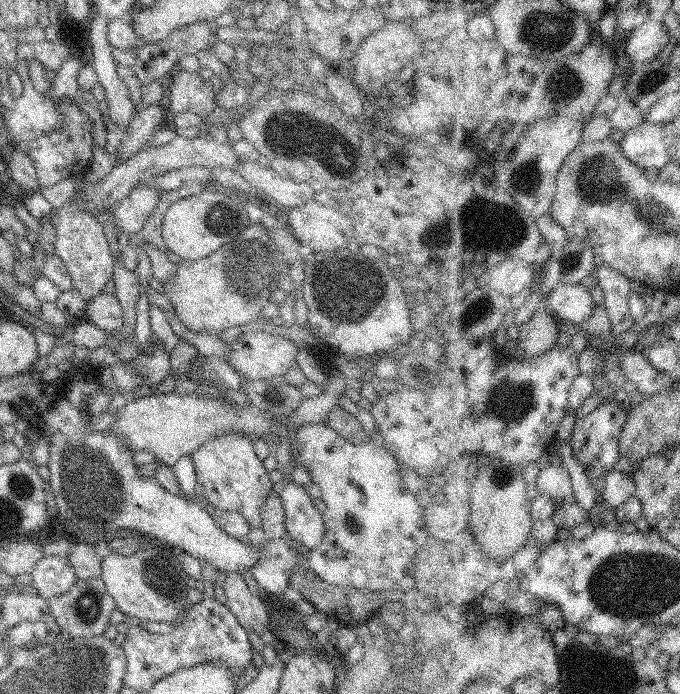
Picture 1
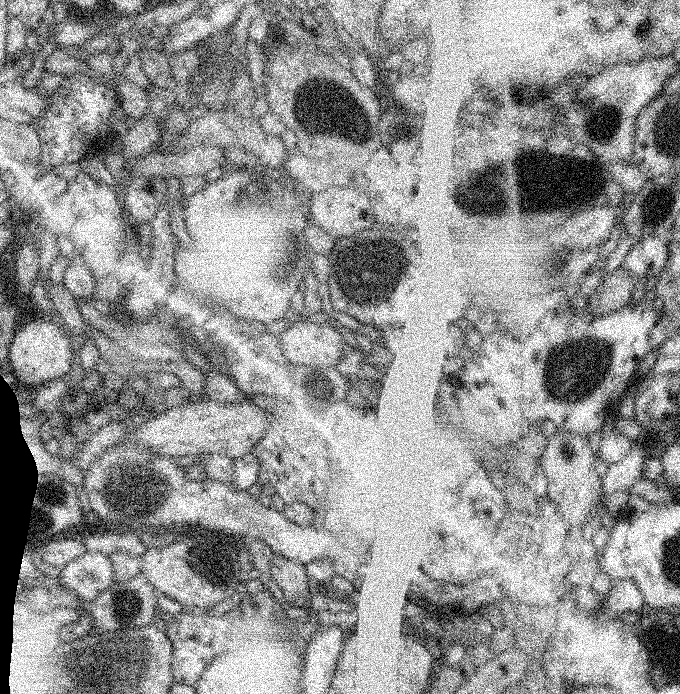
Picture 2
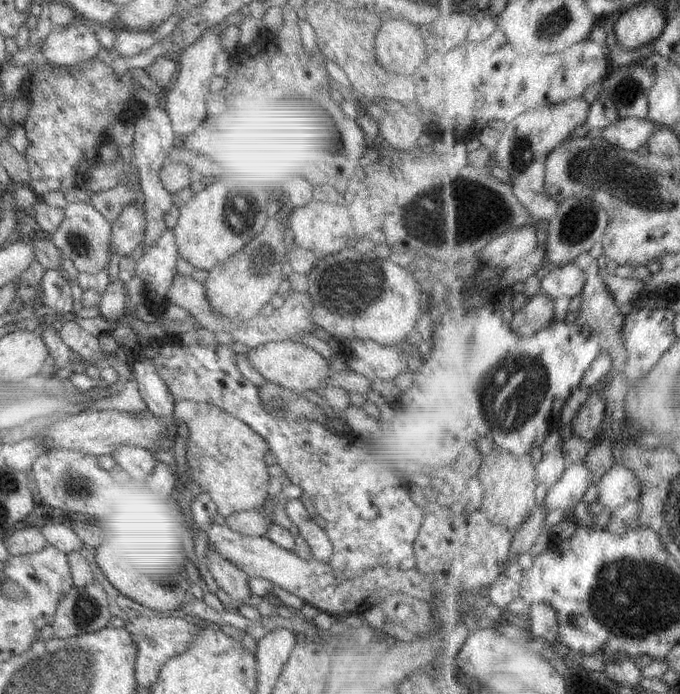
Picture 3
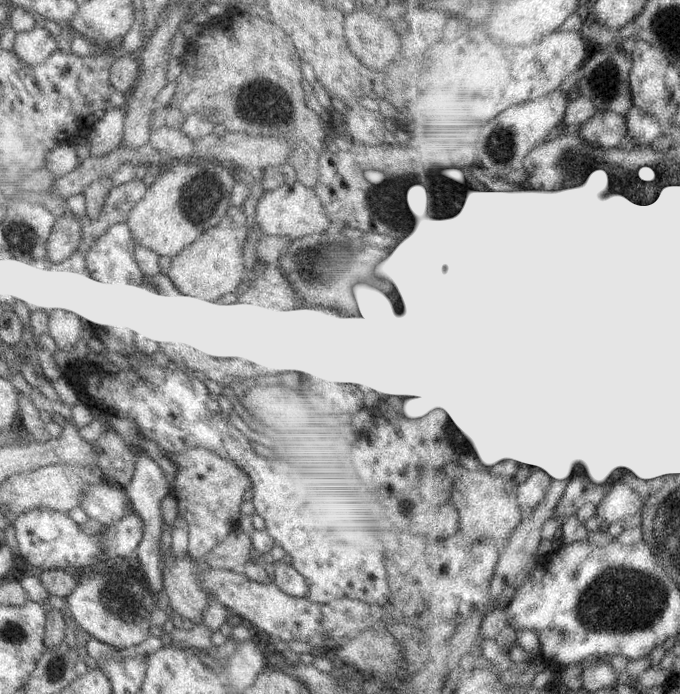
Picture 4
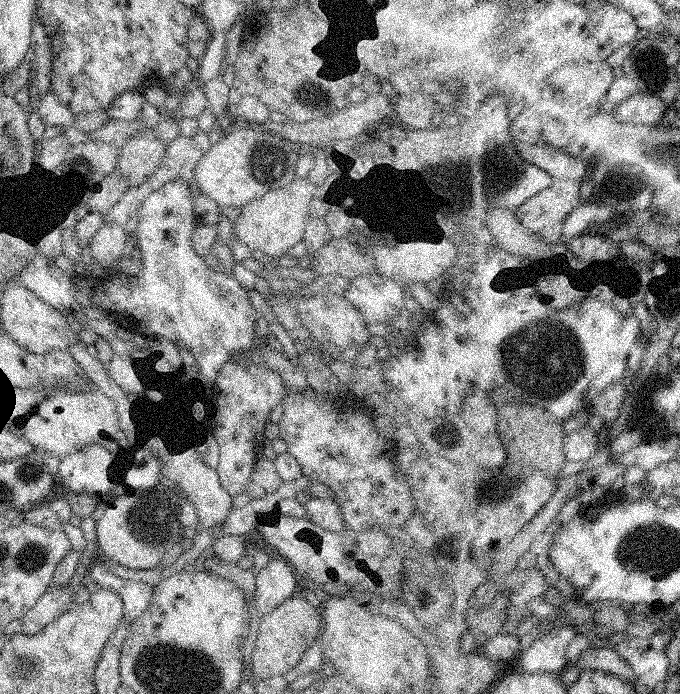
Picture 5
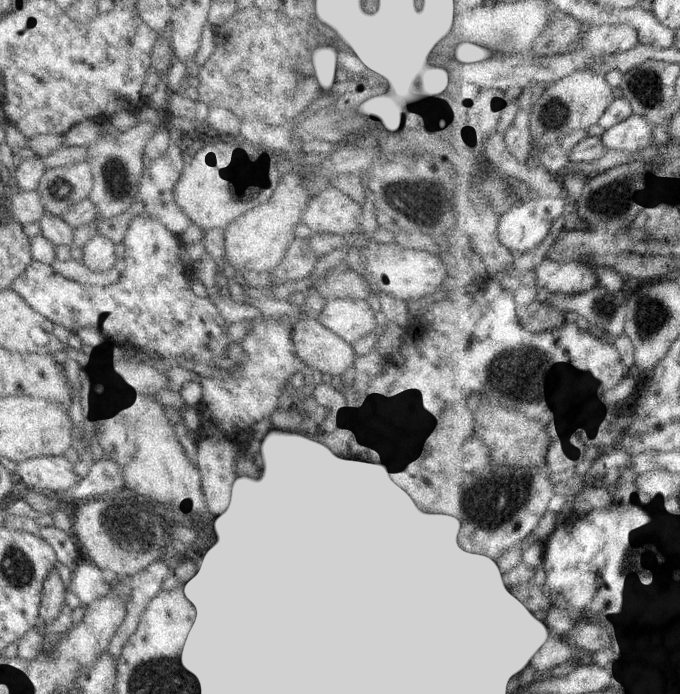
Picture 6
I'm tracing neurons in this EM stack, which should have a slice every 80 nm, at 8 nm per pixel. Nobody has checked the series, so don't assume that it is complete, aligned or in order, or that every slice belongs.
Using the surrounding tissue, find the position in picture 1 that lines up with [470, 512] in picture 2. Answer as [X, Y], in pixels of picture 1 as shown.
[385, 527]

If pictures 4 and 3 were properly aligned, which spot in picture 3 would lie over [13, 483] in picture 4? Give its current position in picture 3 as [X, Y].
[26, 429]

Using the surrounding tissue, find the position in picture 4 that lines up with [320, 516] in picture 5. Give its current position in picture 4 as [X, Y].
[290, 585]

